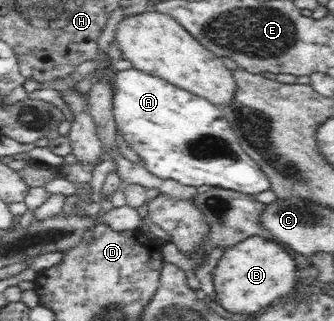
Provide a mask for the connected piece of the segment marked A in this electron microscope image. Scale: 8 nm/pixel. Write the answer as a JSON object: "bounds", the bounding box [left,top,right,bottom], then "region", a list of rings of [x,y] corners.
{"bounds":[111,67,271,195],"region":[[[134,67],[115,72],[111,82],[113,88],[112,115],[117,130],[126,144],[139,156],[145,169],[162,179],[177,180],[184,186],[206,186],[234,190],[247,195],[260,194],[271,188],[268,177],[248,156],[236,138],[235,132],[223,116],[220,108],[196,94],[182,90],[162,78],[156,78]]]}

